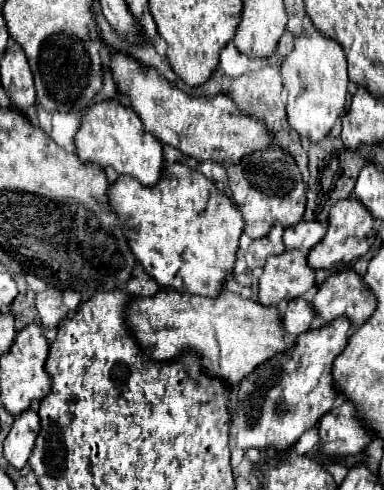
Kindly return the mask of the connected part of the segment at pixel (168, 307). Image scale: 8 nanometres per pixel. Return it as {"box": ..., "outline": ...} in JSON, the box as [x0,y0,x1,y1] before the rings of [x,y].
{"box":[129,290,287,384],"outline":[[[161,290],[151,298],[137,296],[129,304],[129,322],[137,342],[145,346],[151,358],[167,360],[185,350],[197,350],[209,374],[239,384],[259,362],[287,350],[285,334],[281,334],[281,314],[275,306],[263,306],[255,300],[241,298],[235,292],[221,290],[215,298],[183,294],[177,290]]]}

